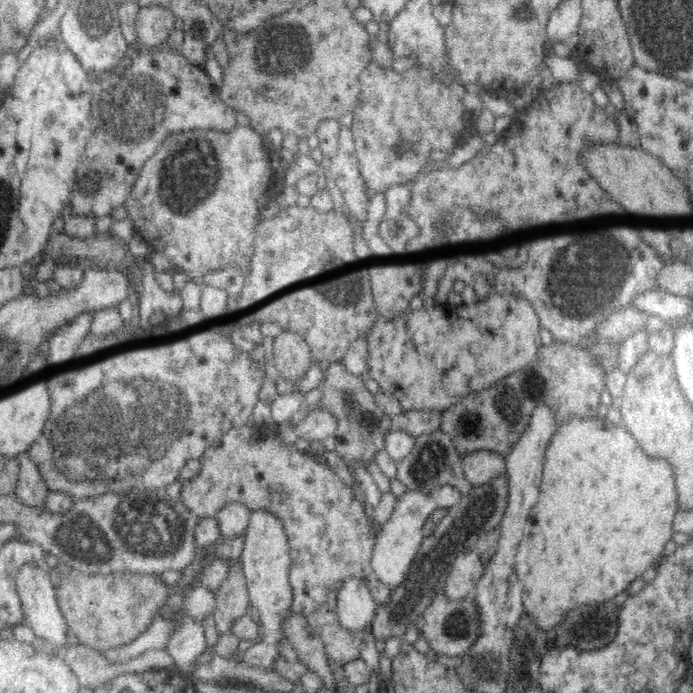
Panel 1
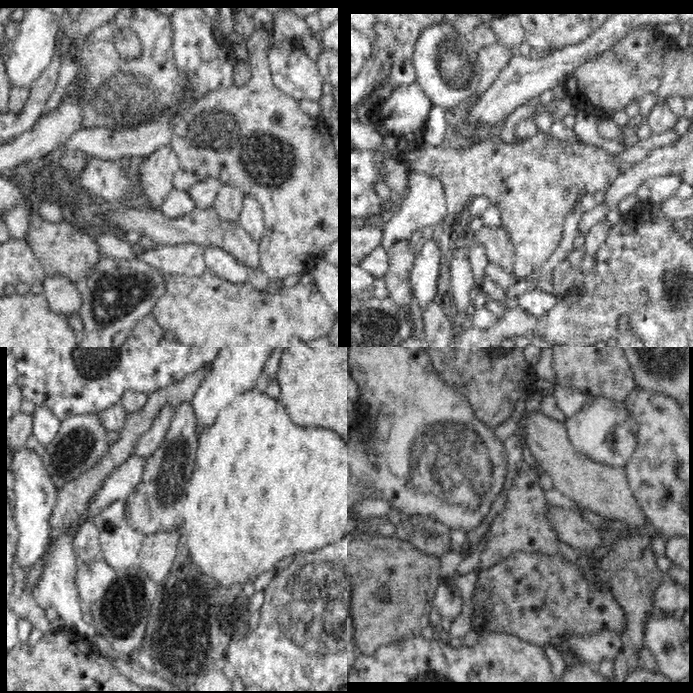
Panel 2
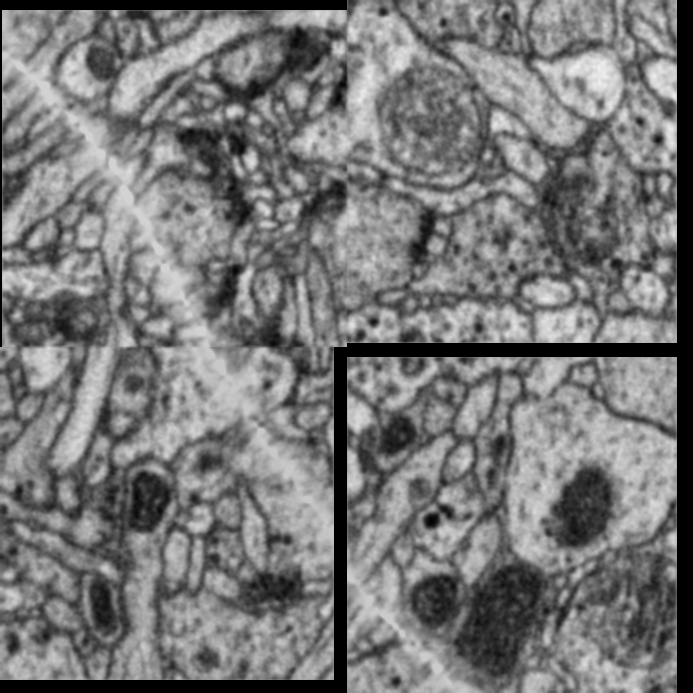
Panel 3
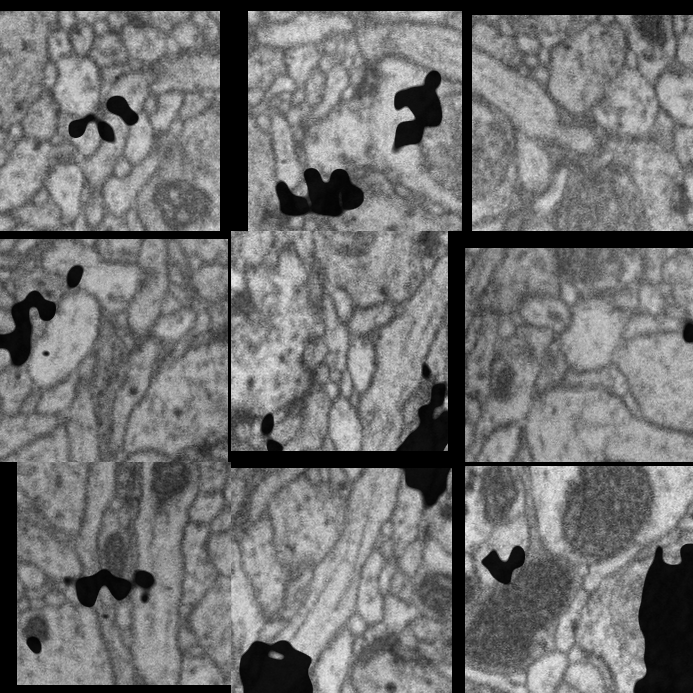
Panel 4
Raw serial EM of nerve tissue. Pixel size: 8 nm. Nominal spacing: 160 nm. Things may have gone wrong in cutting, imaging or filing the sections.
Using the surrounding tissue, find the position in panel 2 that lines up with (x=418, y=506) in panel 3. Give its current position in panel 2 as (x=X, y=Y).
(x=100, y=501)

